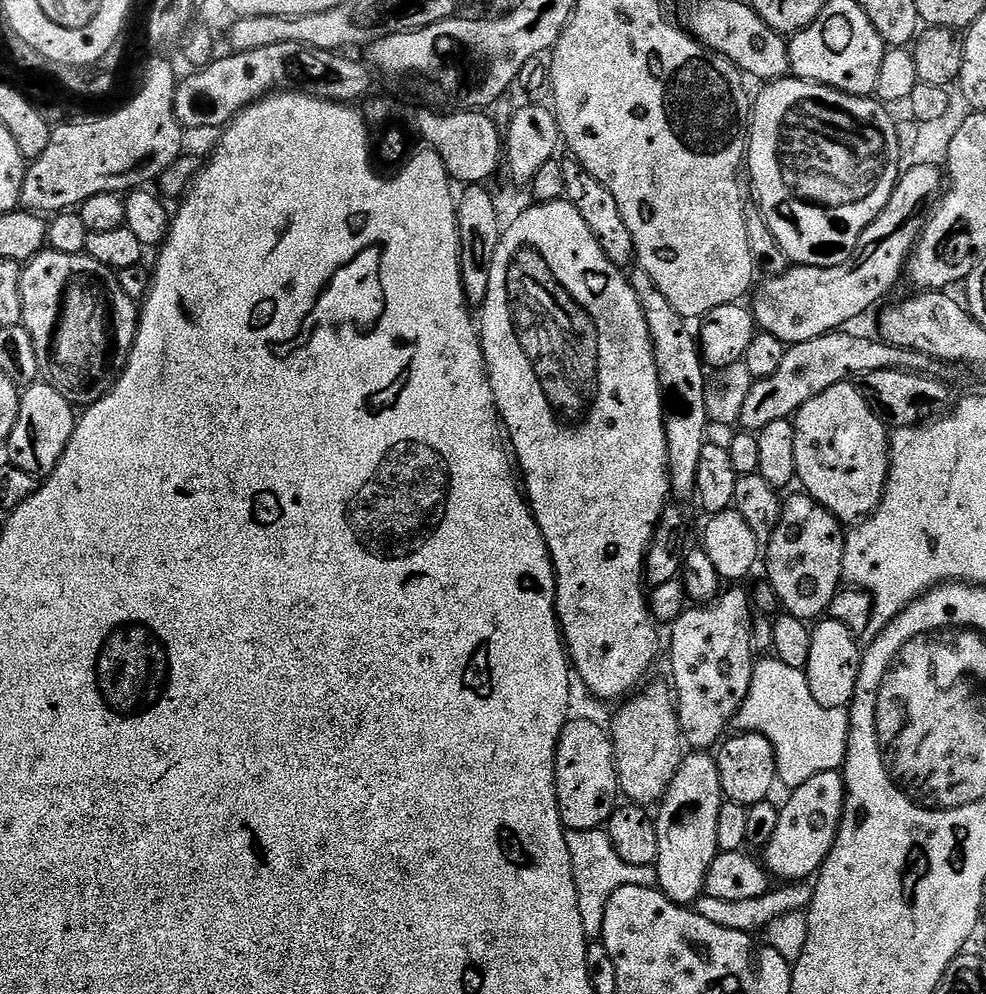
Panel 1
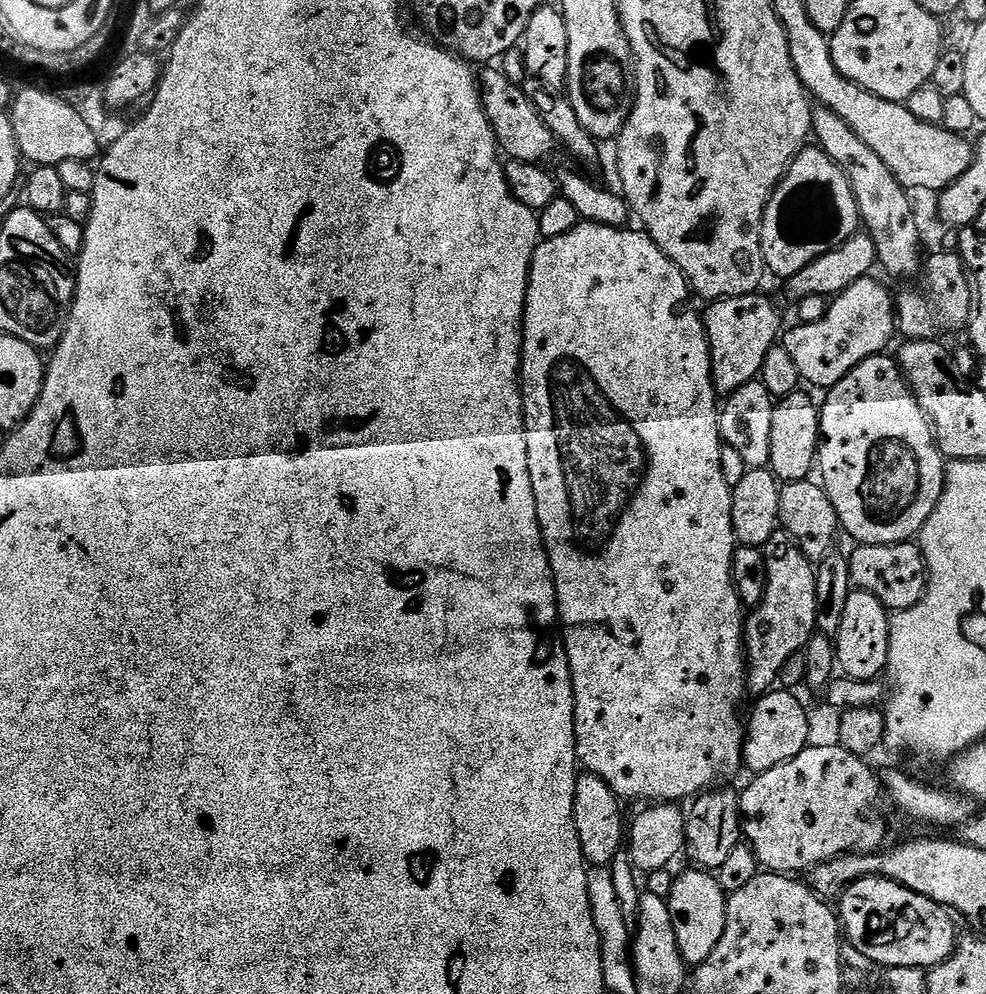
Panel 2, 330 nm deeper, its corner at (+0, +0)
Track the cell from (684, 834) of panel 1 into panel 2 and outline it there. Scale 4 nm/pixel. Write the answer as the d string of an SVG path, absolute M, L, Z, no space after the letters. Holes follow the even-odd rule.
M691 870L679 873L674 886L668 895L670 922L674 926L674 938L678 942L678 950L684 963L695 966L706 962L714 951L714 946L722 938L722 930L726 930L726 906L728 896L720 889L715 875L708 870Z

